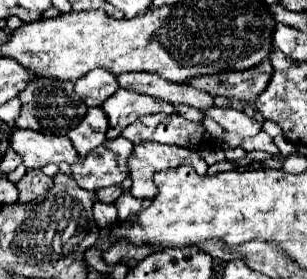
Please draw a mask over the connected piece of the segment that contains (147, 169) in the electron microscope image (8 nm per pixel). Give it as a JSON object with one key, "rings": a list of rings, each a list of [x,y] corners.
{"rings":[[[143,141],[135,145],[127,165],[129,177],[133,181],[129,193],[141,199],[153,199],[153,175],[157,171],[181,165],[193,165],[197,173],[207,173],[207,163],[191,149],[179,145],[161,145],[153,141]]]}

